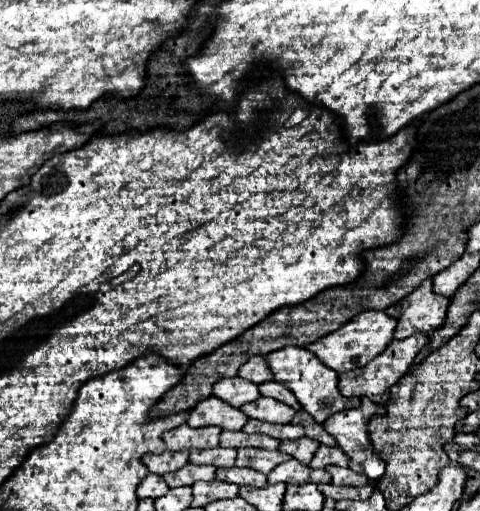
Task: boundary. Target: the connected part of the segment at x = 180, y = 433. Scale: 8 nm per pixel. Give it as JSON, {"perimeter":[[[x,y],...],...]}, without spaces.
{"perimeter":[[[182,424],[174,430],[168,430],[162,434],[166,448],[172,452],[178,450],[192,450],[192,448],[216,448],[222,428],[218,426],[202,426],[202,428],[190,428],[188,424]]]}

